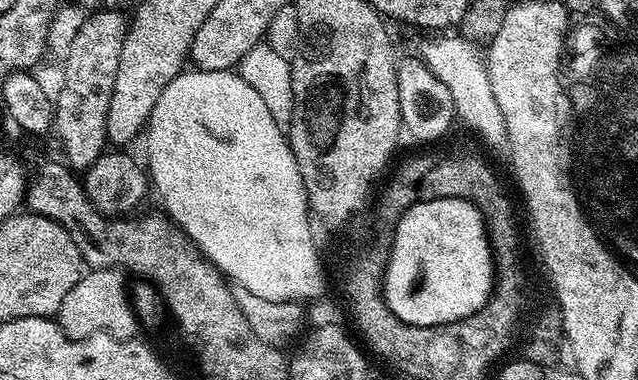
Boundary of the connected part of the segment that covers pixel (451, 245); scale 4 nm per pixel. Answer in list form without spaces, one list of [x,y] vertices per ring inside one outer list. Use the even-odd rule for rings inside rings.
[[[465,199],[418,202],[393,229],[393,256],[384,264],[385,303],[409,327],[438,327],[475,314],[494,294],[495,258],[485,217]]]

